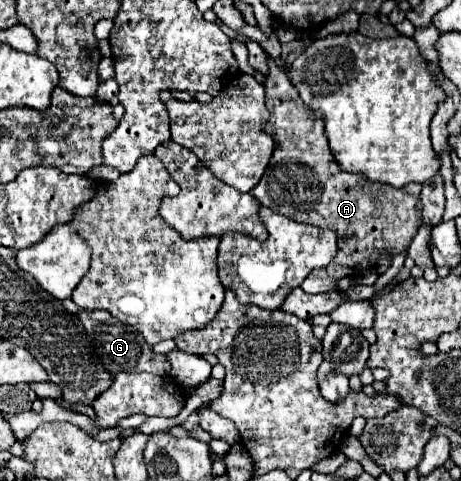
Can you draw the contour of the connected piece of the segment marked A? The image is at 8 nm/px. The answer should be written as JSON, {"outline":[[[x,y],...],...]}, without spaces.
{"outline":[[[269,59],[269,75],[265,81],[265,105],[271,113],[275,113],[275,101],[291,101],[295,103],[295,107],[281,107],[279,117],[271,117],[269,133],[273,135],[277,147],[261,181],[251,189],[251,195],[257,197],[261,205],[281,215],[287,215],[289,219],[311,223],[317,227],[329,227],[339,233],[339,251],[333,257],[331,265],[311,271],[301,283],[301,287],[307,293],[327,293],[335,289],[335,281],[327,279],[341,279],[351,275],[357,277],[359,273],[373,269],[381,257],[395,257],[405,253],[421,225],[419,197],[407,195],[403,189],[393,189],[391,185],[373,183],[361,175],[341,171],[329,149],[327,137],[323,135],[323,119],[319,117],[317,121],[313,119],[305,123],[295,121],[303,117],[305,105],[299,99],[299,93],[291,87],[287,73]]]}

